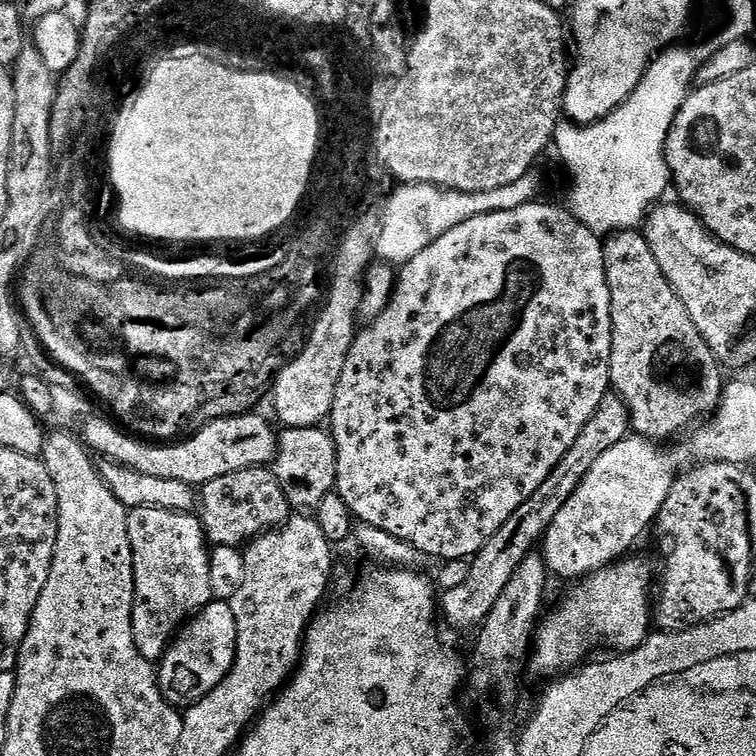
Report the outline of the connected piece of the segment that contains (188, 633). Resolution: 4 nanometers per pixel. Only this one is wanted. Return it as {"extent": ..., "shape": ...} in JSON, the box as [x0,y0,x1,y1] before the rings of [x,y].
{"extent":[158,599,236,706],"shape":[[[213,599],[204,609],[185,623],[169,644],[164,659],[158,664],[158,679],[164,697],[177,706],[191,706],[201,700],[214,686],[224,681],[224,675],[232,669],[236,657],[236,619],[227,599]]]}

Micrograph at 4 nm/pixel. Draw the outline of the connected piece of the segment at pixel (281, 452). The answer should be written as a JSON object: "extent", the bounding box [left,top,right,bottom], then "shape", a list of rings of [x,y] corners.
{"extent":[274,426,338,510],"shape":[[[317,426],[312,428],[287,428],[279,433],[276,445],[276,458],[274,471],[278,482],[283,484],[285,489],[293,490],[294,504],[300,510],[315,510],[326,498],[326,494],[333,492],[336,486],[336,467],[338,466],[338,454],[336,443],[331,431]]]}

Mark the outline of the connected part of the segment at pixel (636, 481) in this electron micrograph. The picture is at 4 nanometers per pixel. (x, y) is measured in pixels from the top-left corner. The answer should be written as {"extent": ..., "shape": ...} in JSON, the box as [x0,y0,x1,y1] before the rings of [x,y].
{"extent":[542,434,689,582],"shape":[[[629,434],[618,446],[610,446],[598,462],[594,462],[590,474],[582,480],[582,486],[570,494],[570,502],[558,510],[554,522],[550,522],[548,533],[542,541],[542,555],[548,564],[548,571],[553,577],[561,576],[567,582],[576,582],[585,576],[616,563],[627,557],[636,544],[636,539],[657,523],[662,506],[680,475],[682,466],[689,463],[688,456],[672,446],[661,446],[657,441],[647,440],[645,436]]]}

